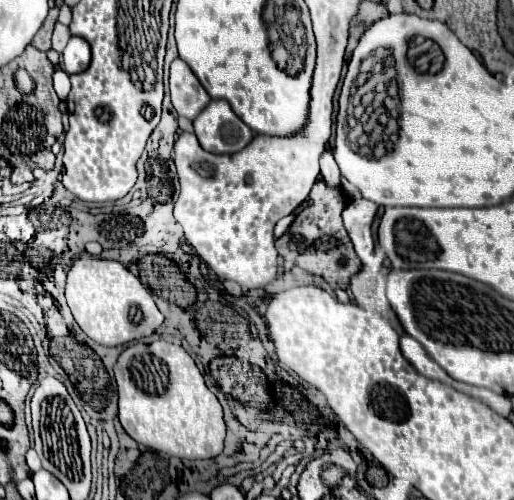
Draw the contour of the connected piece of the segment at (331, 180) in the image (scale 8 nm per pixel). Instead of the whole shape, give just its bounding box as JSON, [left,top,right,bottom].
[320,151,342,189]

